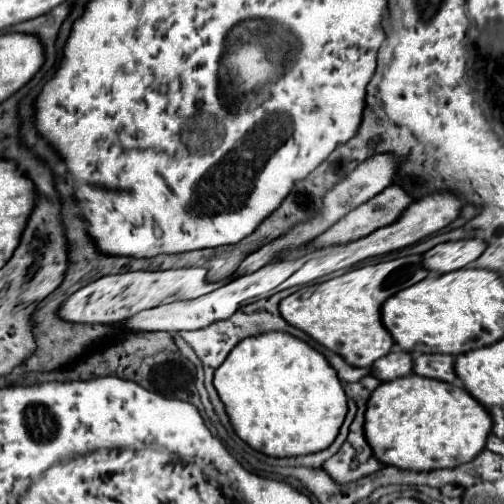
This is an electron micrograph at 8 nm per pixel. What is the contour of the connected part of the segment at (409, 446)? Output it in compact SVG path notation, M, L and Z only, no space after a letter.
M407 375L381 383L367 401L365 437L381 463L413 471L449 469L469 463L483 451L493 421L487 409L461 385Z

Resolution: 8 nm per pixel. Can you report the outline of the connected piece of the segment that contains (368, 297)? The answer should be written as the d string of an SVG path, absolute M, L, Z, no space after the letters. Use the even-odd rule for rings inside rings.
M407 255L393 261L353 269L341 277L303 287L281 301L283 319L309 333L327 349L339 353L353 367L371 367L379 357L387 355L395 345L391 333L381 321L381 305L397 291L423 281L429 271L423 267L423 255Z

